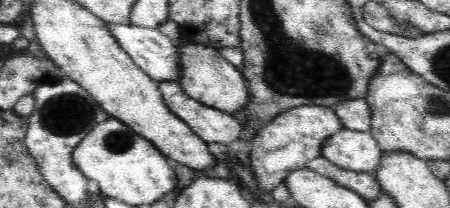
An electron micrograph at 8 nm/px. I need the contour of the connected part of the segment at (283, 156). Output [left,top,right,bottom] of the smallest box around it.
[249,106,344,192]

